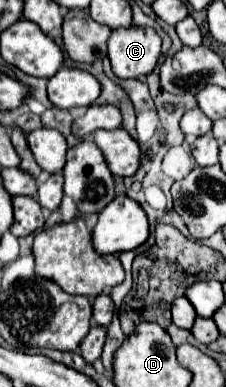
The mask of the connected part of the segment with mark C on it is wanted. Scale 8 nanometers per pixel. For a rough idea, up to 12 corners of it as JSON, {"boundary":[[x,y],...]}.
{"boundary":[[120,27],[108,39],[120,79],[148,75],[162,39],[152,27]]}

